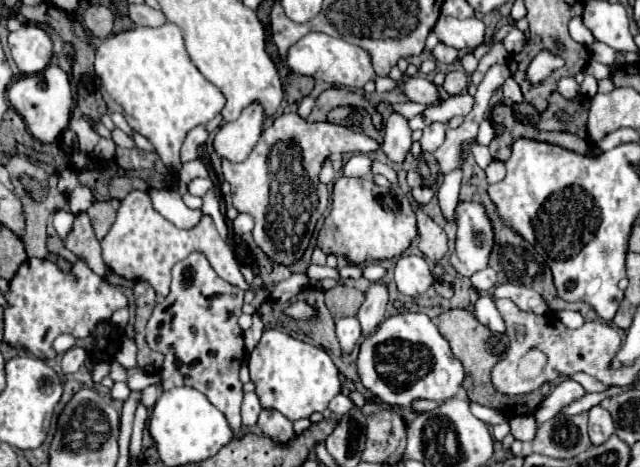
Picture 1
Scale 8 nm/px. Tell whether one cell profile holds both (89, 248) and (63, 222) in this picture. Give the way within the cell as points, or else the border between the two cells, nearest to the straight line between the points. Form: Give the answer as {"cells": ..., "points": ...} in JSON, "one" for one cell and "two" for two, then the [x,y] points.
{"cells":"two","points":[[64,241],[69,236],[69,233],[71,233],[71,231],[73,230],[73,223],[75,222],[76,214]]}

